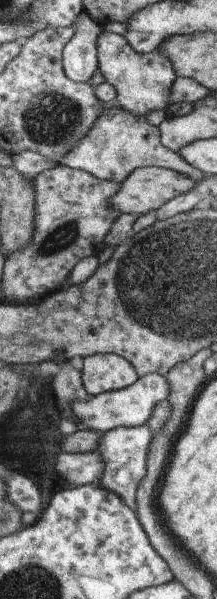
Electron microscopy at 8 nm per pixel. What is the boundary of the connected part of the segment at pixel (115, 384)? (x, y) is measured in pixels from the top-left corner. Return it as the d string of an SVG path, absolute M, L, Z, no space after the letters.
M115 354L87 356L83 360L83 388L89 396L107 391L118 391L133 384L138 376L130 362Z

